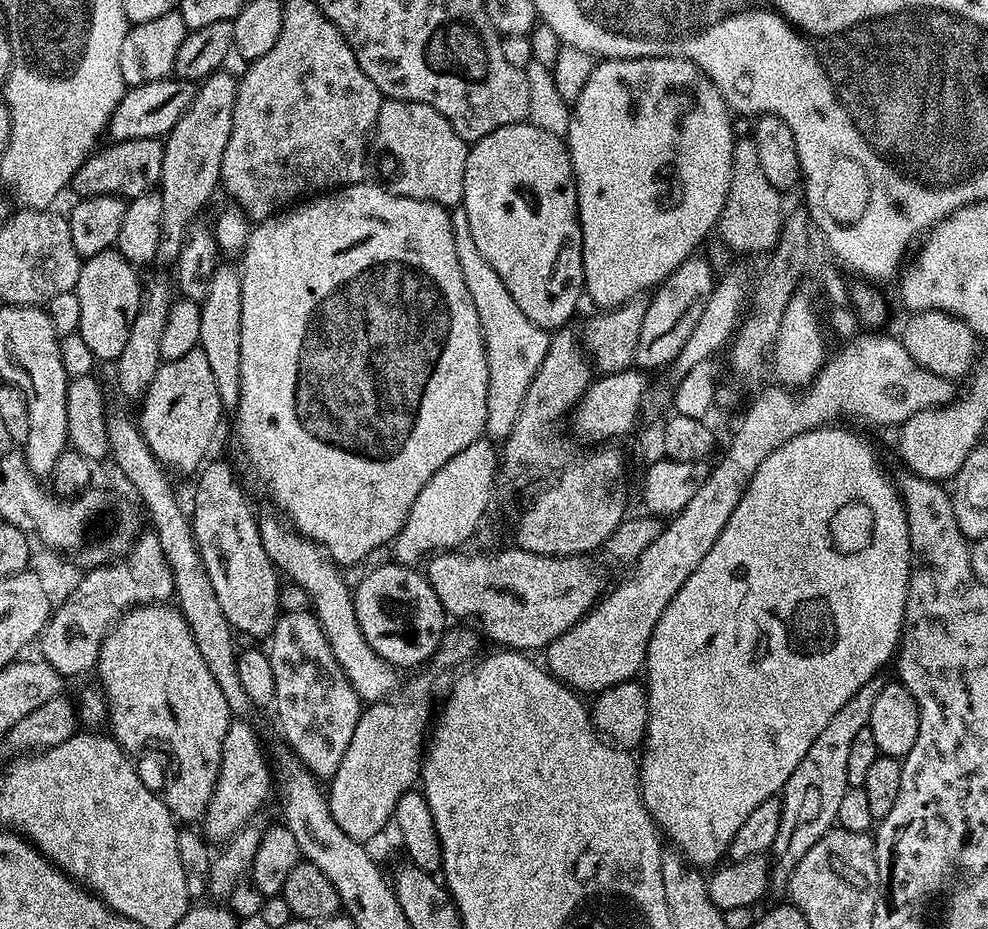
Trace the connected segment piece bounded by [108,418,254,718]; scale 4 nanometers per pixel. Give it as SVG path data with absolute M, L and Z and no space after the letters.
M128 420L108 421L108 448L110 460L120 467L122 475L128 479L128 484L140 495L139 503L143 511L152 519L151 527L154 529L158 542L162 546L162 554L166 554L166 562L172 571L174 578L175 603L180 613L186 618L190 626L190 634L194 634L194 646L198 646L198 654L202 654L202 662L210 669L214 682L222 690L226 698L226 706L230 706L233 717L244 718L248 711L254 708L250 694L246 694L238 679L238 647L232 641L234 629L230 622L226 622L226 614L222 614L222 606L218 606L218 594L214 594L214 586L204 569L204 560L196 549L196 539L192 533L192 522L189 513L180 505L168 478L165 465L156 459L156 455L150 450L150 446L144 441L144 436L139 427L134 426Z

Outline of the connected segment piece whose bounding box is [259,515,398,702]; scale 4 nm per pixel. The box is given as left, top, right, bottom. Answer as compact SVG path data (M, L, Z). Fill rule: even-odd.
M279 515L268 516L259 521L262 546L266 546L266 554L271 558L277 569L293 584L306 590L311 611L315 612L322 630L326 634L326 642L334 650L338 664L346 674L350 686L359 694L361 701L375 702L391 697L397 691L397 669L386 663L373 650L370 642L362 634L358 626L358 618L352 601L354 592L344 581L344 576L336 561L328 557L327 552L313 540L307 540L299 532L293 530ZM284 524L285 525L284 525ZM340 571L340 572L339 572ZM285 572L285 573L284 573Z

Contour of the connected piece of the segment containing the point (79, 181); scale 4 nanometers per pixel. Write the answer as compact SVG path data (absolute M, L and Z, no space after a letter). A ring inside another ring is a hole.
M134 138L133 140L118 140L109 143L109 148L101 147L93 151L91 156L87 156L82 162L82 166L72 176L70 185L71 191L76 191L77 197L86 196L119 196L121 198L131 198L142 196L145 192L155 189L160 183L162 174L162 154L164 153L163 143L157 138Z

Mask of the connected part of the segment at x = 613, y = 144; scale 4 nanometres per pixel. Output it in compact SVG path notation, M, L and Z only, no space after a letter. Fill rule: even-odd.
M643 56L637 60L601 59L590 74L582 94L571 109L566 143L572 155L572 173L576 176L576 197L582 230L582 262L584 263L584 291L587 299L592 299L597 309L619 308L620 305L635 300L641 294L655 289L680 263L697 251L696 248L715 229L726 202L731 184L731 158L734 133L730 109L722 94L714 86L711 78L698 66L688 60L673 56Z

